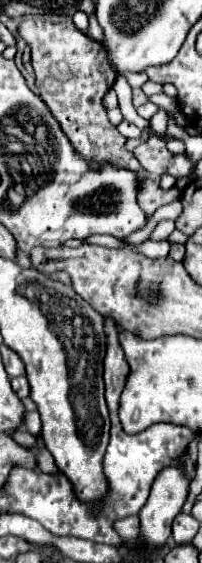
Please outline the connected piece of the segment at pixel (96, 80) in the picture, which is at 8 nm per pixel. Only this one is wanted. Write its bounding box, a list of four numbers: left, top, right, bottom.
[19,19,181,215]

